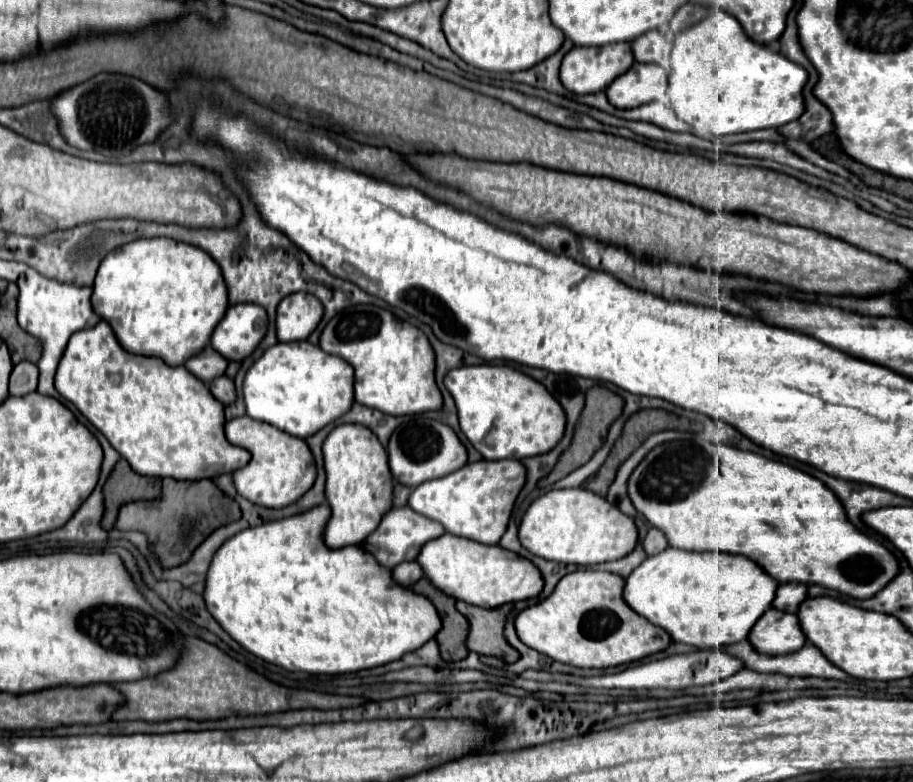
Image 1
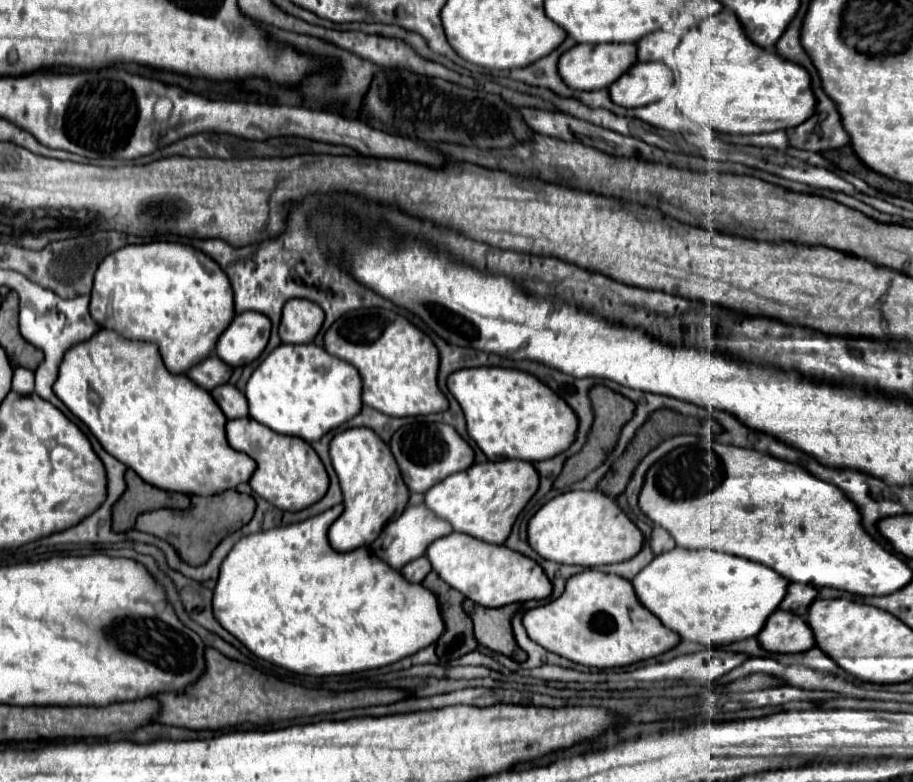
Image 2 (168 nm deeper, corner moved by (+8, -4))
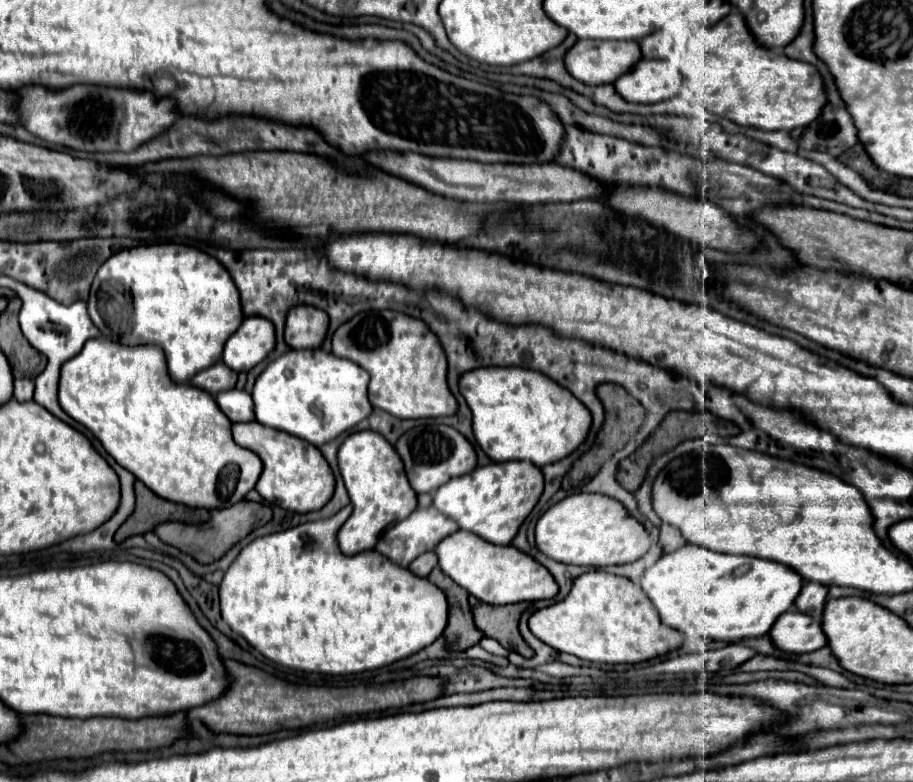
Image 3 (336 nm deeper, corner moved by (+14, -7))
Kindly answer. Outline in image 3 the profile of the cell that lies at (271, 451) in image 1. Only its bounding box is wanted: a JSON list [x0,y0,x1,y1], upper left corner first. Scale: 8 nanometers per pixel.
[232,422,336,512]

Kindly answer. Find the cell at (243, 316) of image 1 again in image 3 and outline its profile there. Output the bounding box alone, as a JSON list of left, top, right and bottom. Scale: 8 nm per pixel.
[224,316,276,372]

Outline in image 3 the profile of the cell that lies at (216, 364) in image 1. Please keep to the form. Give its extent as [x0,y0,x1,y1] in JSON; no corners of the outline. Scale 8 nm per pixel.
[190,362,238,394]

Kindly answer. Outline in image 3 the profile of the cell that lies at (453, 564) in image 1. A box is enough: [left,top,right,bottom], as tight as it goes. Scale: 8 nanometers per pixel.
[436,530,558,604]

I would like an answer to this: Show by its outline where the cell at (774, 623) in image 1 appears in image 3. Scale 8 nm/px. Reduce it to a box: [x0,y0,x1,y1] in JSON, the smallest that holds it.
[770,610,828,652]

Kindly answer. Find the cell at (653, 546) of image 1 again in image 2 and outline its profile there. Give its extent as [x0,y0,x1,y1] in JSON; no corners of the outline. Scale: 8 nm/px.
[650,527,676,555]

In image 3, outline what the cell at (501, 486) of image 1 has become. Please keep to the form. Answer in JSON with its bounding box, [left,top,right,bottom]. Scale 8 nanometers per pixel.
[434,462,544,544]

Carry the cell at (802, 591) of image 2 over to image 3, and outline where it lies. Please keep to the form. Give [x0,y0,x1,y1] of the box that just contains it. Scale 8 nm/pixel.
[796,584,828,618]

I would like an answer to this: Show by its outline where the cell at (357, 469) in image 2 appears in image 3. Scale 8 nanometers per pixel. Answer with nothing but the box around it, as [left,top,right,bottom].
[338,430,418,556]

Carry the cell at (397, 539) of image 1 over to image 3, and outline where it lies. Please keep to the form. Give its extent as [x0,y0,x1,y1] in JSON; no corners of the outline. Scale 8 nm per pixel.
[376,508,458,568]

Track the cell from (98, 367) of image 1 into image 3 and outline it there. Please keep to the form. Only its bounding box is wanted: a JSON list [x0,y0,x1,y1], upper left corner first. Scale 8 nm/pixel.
[58,338,262,510]

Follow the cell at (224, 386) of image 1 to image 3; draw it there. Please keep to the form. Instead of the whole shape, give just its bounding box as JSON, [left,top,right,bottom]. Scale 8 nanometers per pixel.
[216,390,254,422]

